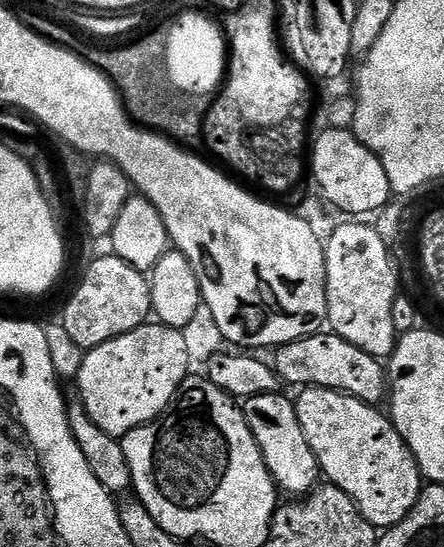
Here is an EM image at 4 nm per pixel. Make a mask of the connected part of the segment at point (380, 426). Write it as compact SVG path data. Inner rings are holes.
M304 387L298 392L299 399L294 400L297 421L301 421L301 429L305 433L305 441L309 441L309 449L319 462L319 470L326 482L340 487L349 493L357 509L377 529L395 527L410 513L419 499L421 490L421 472L419 463L407 448L407 442L399 434L394 423L386 414L379 412L378 406L361 401L352 395L346 395L324 387Z

